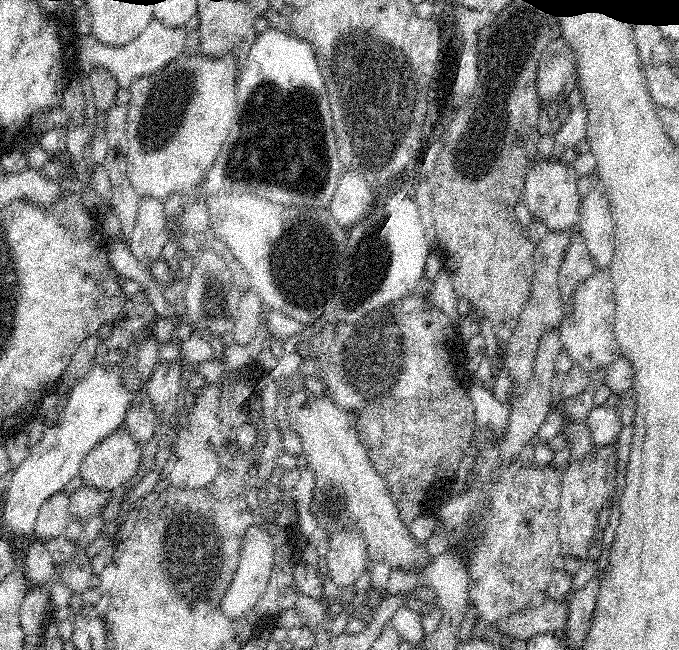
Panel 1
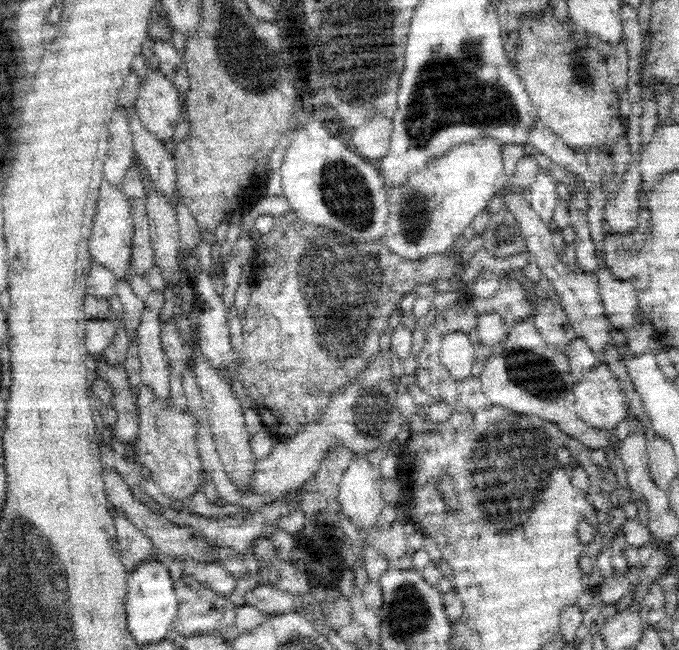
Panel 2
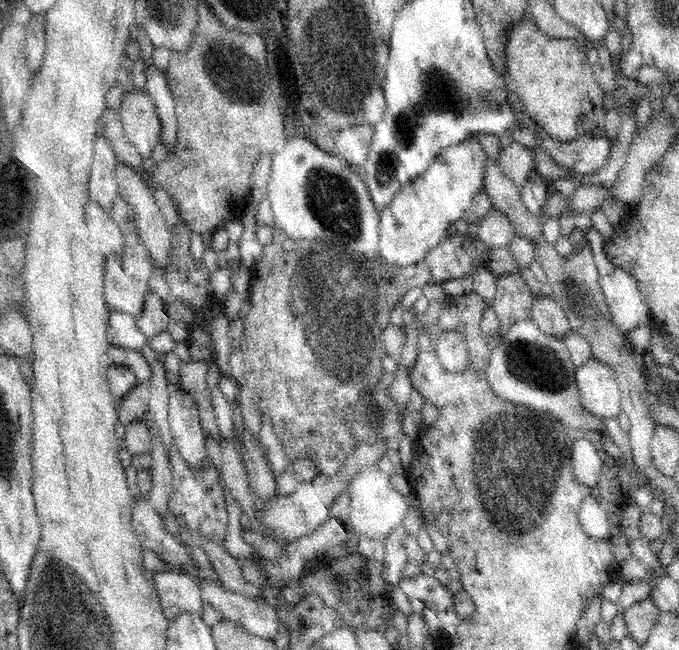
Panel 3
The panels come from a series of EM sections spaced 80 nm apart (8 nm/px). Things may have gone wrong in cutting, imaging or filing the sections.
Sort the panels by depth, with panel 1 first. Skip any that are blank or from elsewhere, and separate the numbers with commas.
1, 2, 3

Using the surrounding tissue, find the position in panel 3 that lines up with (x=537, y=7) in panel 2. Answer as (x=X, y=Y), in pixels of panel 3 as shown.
(x=517, y=1)

